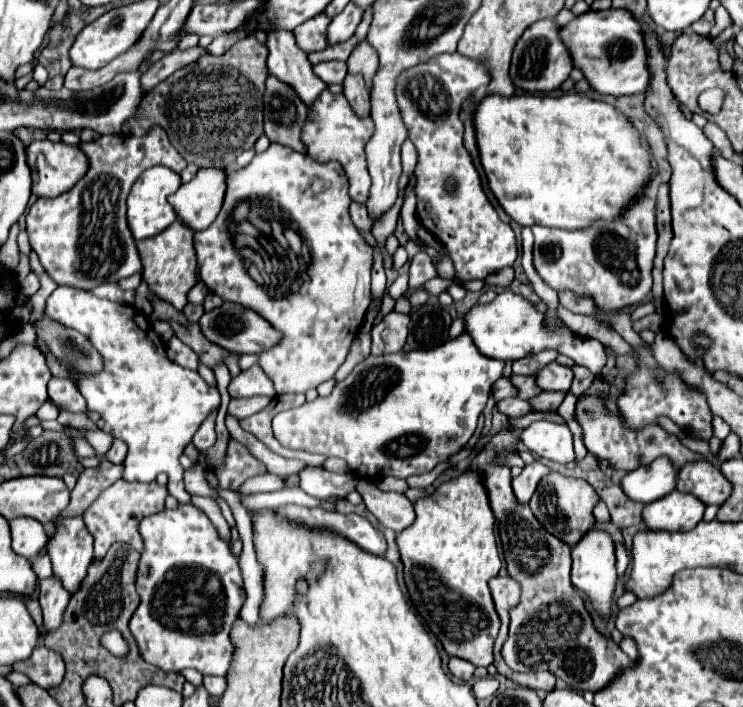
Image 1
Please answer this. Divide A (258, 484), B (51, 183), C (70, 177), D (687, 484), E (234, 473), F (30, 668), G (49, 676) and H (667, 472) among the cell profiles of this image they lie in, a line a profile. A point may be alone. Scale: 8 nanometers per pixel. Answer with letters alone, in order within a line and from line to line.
A
B C
D
E
F G
H

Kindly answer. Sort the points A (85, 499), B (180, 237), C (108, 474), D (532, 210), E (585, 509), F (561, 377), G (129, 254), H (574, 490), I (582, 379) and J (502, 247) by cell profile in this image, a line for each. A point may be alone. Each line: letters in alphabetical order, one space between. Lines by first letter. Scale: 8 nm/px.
A C
B
D
E H
F
G
I
J

